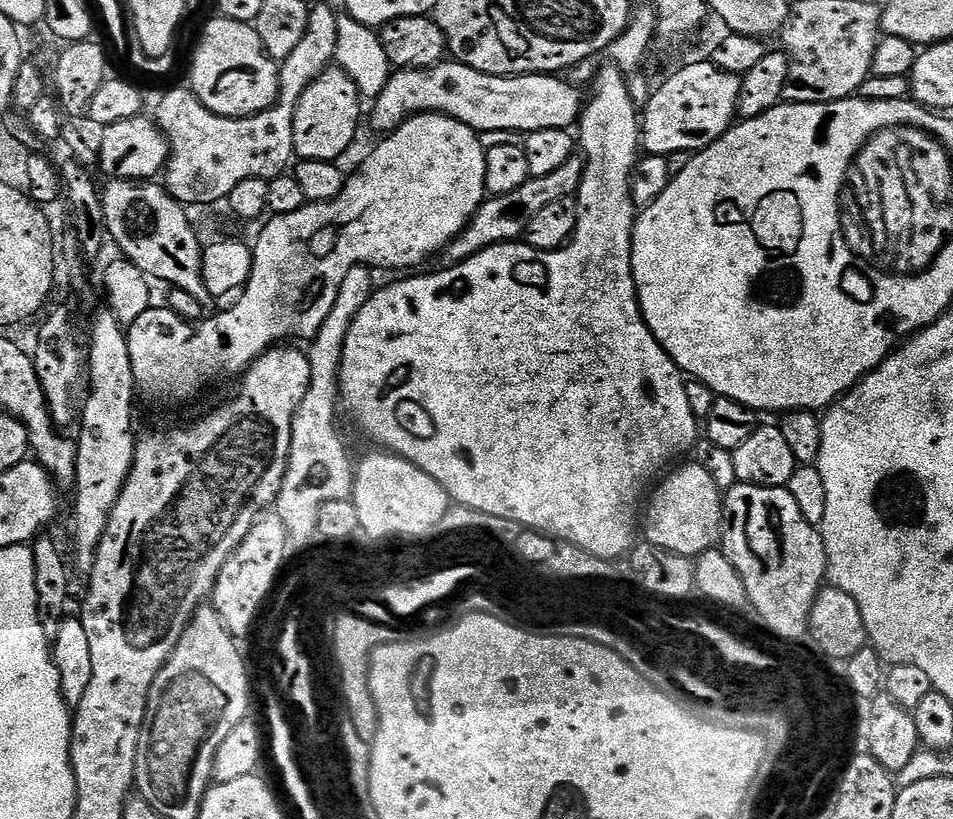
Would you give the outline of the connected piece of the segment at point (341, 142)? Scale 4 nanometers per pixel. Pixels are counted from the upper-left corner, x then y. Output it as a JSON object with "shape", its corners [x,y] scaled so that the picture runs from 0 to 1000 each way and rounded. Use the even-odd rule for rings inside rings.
{"shape":[[[345,81],[317,115],[313,129],[308,134],[308,187],[315,195],[356,197],[357,189],[374,171],[374,160],[378,156],[378,131],[380,123],[371,100],[359,84]]]}

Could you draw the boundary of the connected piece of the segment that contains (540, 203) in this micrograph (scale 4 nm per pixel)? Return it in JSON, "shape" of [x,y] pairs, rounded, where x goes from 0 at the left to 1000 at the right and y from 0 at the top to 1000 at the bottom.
{"shape":[[[601,193],[577,212],[558,216],[548,227],[544,227],[544,232],[535,232],[535,237],[512,239],[504,250],[504,255],[496,261],[495,270],[488,276],[486,283],[480,286],[466,304],[465,321],[470,325],[483,322],[486,317],[492,317],[499,308],[519,298],[545,294],[554,278],[554,269],[560,261],[565,261],[565,256],[570,256],[576,247],[586,247],[586,242],[604,239],[608,236],[612,211],[613,195]]]}

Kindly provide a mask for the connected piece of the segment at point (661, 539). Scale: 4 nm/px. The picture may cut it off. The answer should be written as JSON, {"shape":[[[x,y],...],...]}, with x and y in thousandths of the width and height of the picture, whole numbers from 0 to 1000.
{"shape":[[[720,567],[709,573],[705,579],[701,580],[688,596],[684,603],[684,608],[680,615],[678,623],[678,642],[680,645],[679,652],[676,652],[677,661],[680,661],[689,669],[700,672],[701,674],[707,674],[709,678],[719,679],[723,681],[729,681],[735,676],[746,673],[753,663],[756,658],[756,650],[759,645],[759,604],[757,596],[753,596],[753,591],[746,576],[735,567]]]}

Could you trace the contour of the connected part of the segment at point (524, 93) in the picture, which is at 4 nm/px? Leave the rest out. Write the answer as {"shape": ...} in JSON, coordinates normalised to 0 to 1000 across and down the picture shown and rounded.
{"shape":[[[463,76],[453,83],[422,83],[412,87],[401,115],[397,115],[397,120],[389,123],[391,159],[399,161],[398,164],[413,161],[423,154],[429,142],[442,139],[471,142],[485,149],[501,164],[518,160],[553,164],[565,159],[586,159],[587,156],[596,159],[608,148],[610,136],[615,126],[614,118],[609,118],[609,112],[602,104],[588,98],[592,95],[583,90],[515,93],[482,76],[470,77]]]}

